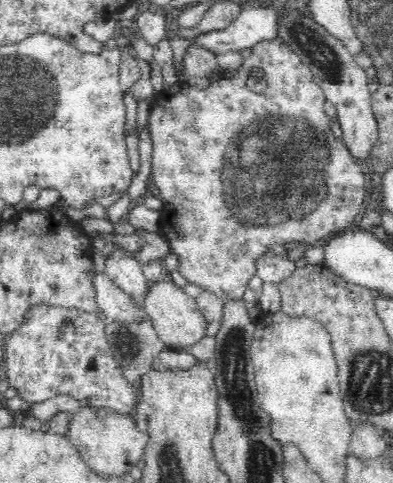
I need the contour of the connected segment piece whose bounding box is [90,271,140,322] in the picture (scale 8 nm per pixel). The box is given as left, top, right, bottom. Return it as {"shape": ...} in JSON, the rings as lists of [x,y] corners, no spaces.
{"shape":[[[103,271],[92,274],[90,283],[98,310],[103,312],[106,321],[138,320],[140,311],[132,303],[132,298],[123,292]]]}

